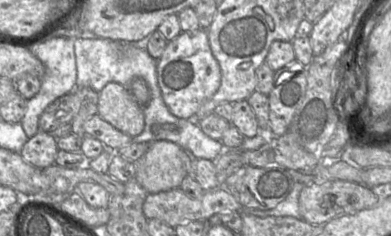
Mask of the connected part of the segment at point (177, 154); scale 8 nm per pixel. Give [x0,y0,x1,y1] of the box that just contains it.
[135,140,187,194]

